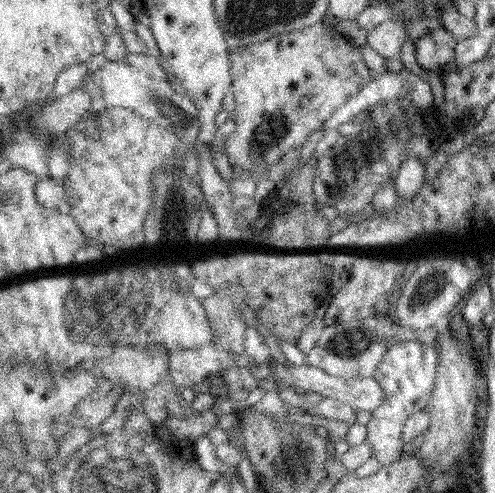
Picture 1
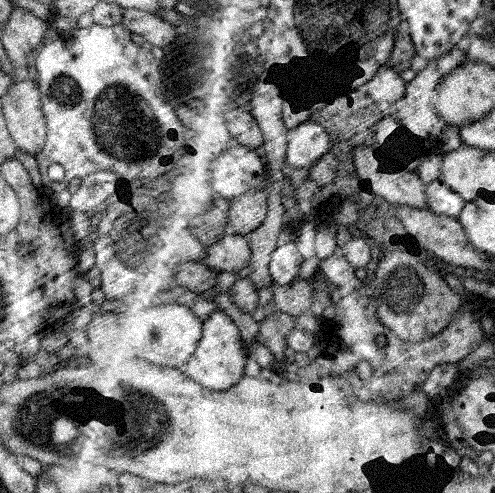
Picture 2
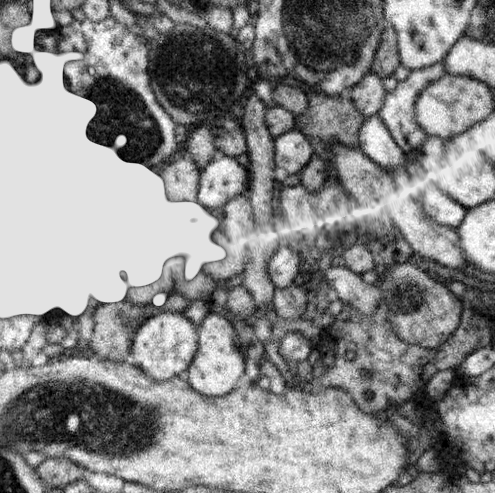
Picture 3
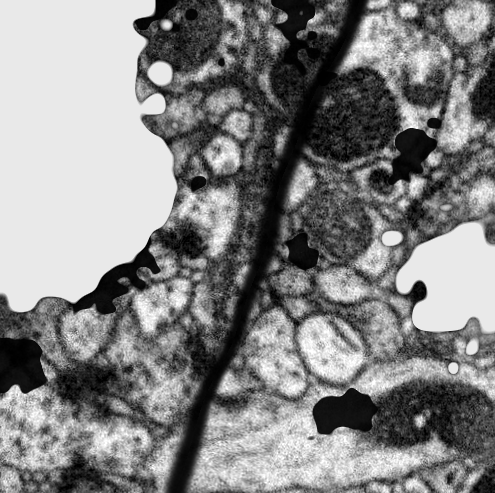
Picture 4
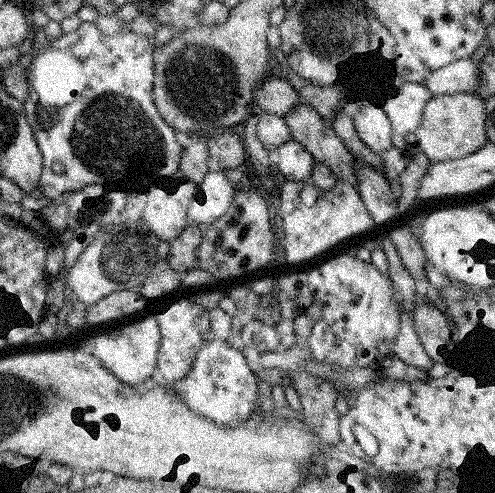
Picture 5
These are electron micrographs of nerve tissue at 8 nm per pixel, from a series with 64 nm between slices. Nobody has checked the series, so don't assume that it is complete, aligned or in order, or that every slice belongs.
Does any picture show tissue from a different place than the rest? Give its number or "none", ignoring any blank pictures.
1

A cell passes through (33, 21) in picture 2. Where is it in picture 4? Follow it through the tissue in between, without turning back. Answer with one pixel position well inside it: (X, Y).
(468, 19)

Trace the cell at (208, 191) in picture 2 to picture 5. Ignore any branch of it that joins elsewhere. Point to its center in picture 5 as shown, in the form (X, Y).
(167, 213)

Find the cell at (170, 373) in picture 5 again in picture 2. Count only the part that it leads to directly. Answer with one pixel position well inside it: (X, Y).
(218, 366)

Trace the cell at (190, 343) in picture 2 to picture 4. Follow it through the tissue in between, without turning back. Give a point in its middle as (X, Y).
(327, 346)

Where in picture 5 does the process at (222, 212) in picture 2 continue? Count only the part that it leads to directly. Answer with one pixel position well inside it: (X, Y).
(183, 259)

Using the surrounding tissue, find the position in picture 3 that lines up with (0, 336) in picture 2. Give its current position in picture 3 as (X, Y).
(9, 326)

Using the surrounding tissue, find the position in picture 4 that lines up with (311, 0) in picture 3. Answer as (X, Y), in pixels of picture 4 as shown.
(190, 2)

